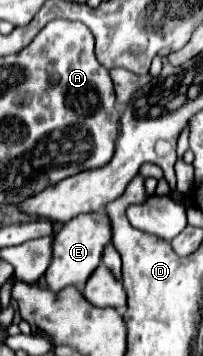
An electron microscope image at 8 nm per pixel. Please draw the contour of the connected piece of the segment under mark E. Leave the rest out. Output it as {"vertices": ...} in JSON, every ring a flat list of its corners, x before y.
{"vertices":[[92,212,72,218,62,226,62,230,54,236,54,256,52,264,48,266,44,278,52,292,60,292,66,286,84,286,90,274,102,260,102,252,110,242,110,222,104,212]]}

